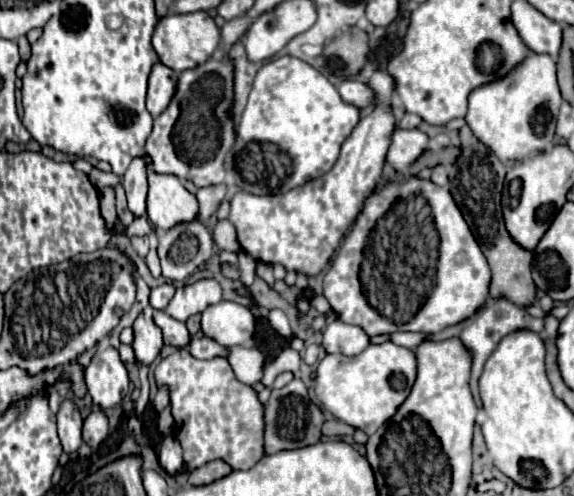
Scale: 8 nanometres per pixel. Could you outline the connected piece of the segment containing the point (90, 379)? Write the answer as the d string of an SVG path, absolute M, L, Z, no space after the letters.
M108 346L96 352L84 370L88 394L102 410L116 406L128 392L128 372L116 348Z

